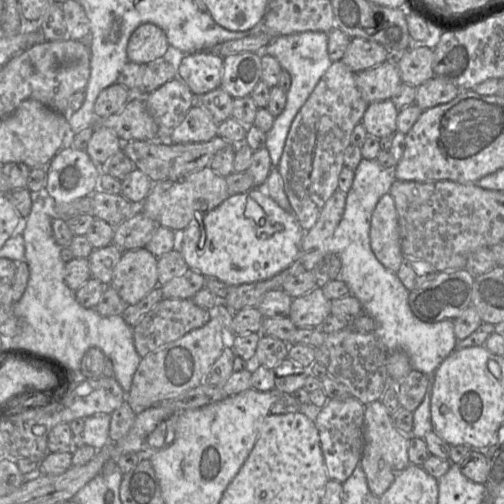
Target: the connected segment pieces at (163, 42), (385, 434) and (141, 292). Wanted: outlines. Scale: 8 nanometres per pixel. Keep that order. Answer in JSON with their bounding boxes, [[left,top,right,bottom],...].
[[127,23,168,64],[360,400,410,497],[108,247,158,305]]

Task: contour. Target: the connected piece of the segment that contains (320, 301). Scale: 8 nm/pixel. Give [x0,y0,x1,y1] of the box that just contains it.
[288,287,331,329]

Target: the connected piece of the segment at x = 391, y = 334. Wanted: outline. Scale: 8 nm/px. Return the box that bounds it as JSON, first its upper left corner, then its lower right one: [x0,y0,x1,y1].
[316,159,458,375]

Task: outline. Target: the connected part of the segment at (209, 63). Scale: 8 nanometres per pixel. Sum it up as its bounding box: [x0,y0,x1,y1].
[175,51,224,96]

